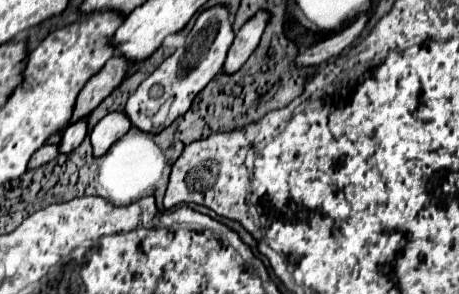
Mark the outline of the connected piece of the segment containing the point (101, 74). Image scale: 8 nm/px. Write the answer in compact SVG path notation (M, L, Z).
M113 56L107 60L103 70L99 70L79 92L69 124L75 124L79 118L87 118L101 104L101 100L105 100L121 84L121 80L131 68L127 64L129 62L125 62L121 56Z

